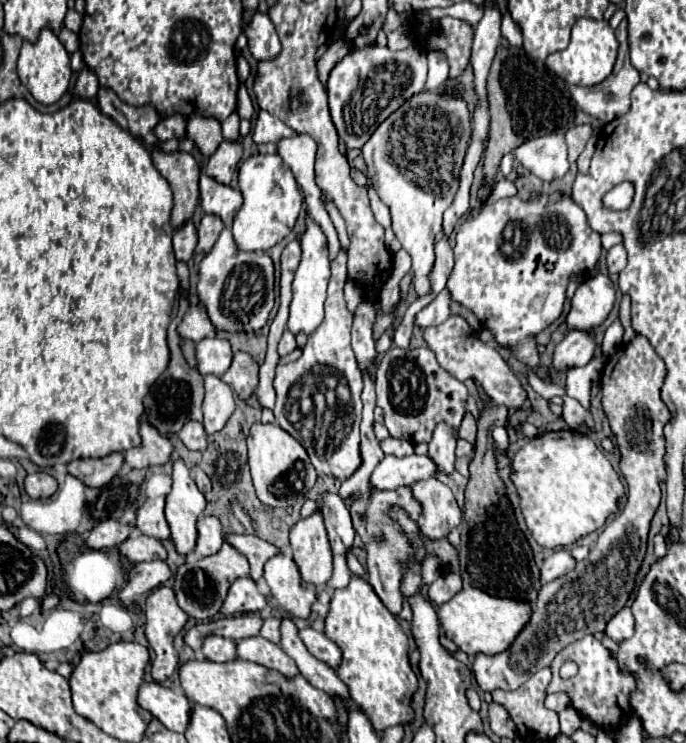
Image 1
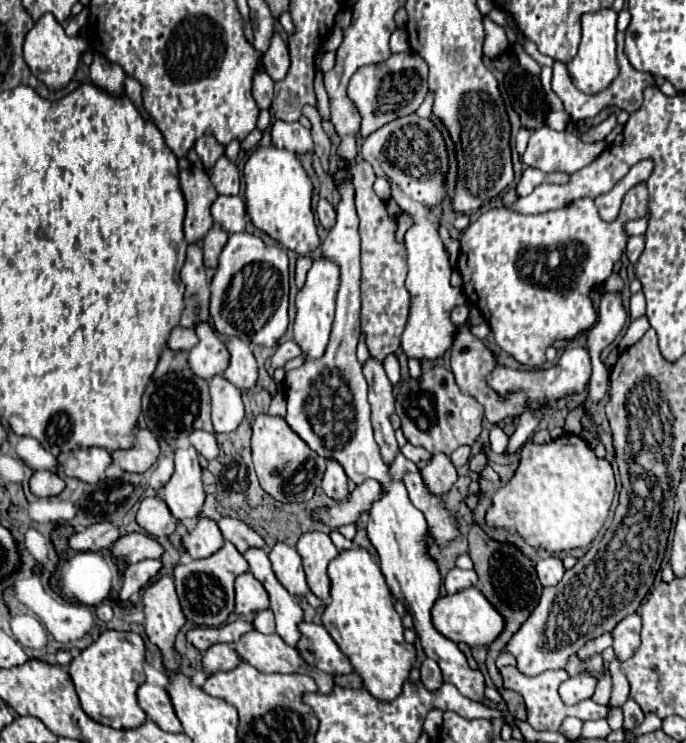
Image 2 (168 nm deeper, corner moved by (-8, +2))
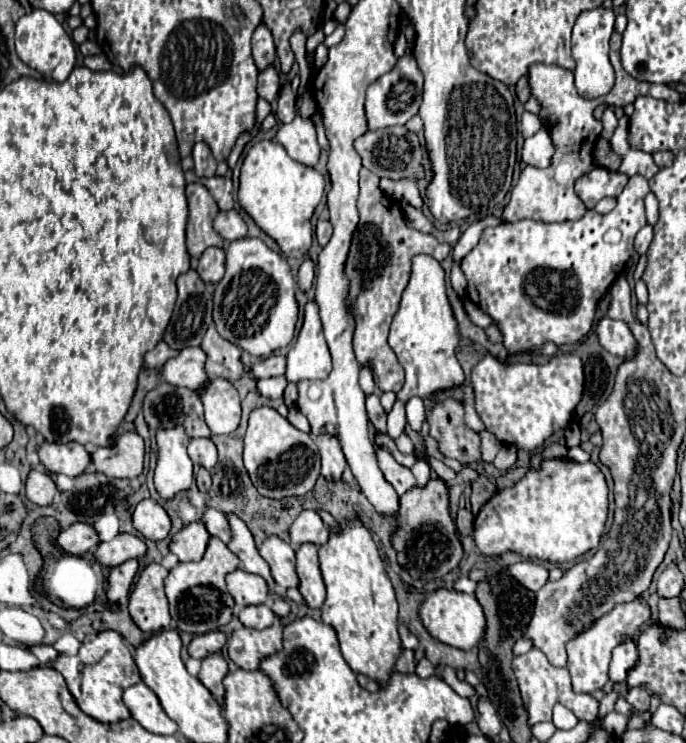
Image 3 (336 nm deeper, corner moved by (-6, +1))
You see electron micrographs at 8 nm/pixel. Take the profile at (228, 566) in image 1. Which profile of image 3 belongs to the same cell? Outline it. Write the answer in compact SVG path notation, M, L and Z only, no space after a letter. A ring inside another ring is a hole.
M212 536L200 562L178 564L176 568L170 570L170 574L164 580L164 590L170 604L170 616L178 630L190 634L206 634L230 622L234 600L226 588L224 576L228 572L234 572L238 566L240 566L238 556L234 556L222 540Z

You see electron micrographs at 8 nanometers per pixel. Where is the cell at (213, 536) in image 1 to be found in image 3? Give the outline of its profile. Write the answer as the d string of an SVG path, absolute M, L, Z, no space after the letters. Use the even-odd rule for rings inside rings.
M192 522L172 536L170 552L176 554L180 562L198 562L206 552L208 540L210 534L206 526L202 522Z

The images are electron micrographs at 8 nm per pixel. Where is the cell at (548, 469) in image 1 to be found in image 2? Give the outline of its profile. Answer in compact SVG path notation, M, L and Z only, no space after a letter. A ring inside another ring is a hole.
M564 433L558 439L542 445L532 441L522 445L520 465L514 471L514 477L502 489L496 491L494 505L490 507L486 521L492 525L510 527L512 531L520 533L524 541L530 543L532 547L542 547L550 553L570 551L592 543L592 539L598 535L608 517L614 493L616 493L616 479L612 465L606 459L596 457L594 449L580 435Z

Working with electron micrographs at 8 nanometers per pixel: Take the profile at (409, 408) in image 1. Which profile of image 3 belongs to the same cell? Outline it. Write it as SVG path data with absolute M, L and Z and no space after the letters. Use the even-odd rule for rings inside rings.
M452 398L436 402L428 414L430 434L440 442L440 452L464 466L480 460L480 436L466 428L464 406Z

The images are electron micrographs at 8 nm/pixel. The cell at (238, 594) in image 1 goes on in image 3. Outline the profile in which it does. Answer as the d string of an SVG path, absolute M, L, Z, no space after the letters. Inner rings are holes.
M234 570L226 576L228 590L238 606L264 604L268 600L268 584L262 576L244 570Z

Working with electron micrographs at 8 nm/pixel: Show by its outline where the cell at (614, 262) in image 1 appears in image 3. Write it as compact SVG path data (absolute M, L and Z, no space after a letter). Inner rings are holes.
M646 224L638 234L636 234L636 252L638 254L646 254L648 252L648 246L650 246L650 242L652 242L652 238L654 238L654 232L652 232L652 226L650 224Z

